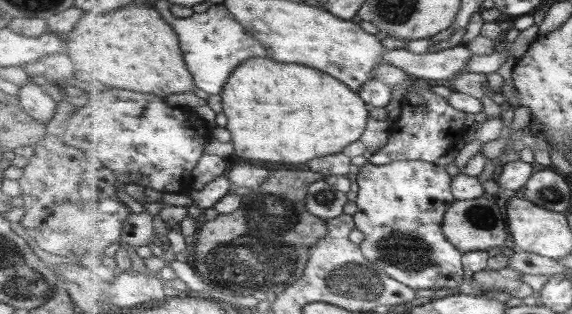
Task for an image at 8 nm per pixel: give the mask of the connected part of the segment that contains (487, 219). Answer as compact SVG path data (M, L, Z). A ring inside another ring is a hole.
M478 197L472 200L455 200L444 215L444 234L448 240L456 245L462 253L473 250L489 251L491 247L503 247L507 239L508 218L505 219L505 211L497 205L497 202L490 201L485 197ZM495 209L495 219L493 219Z

